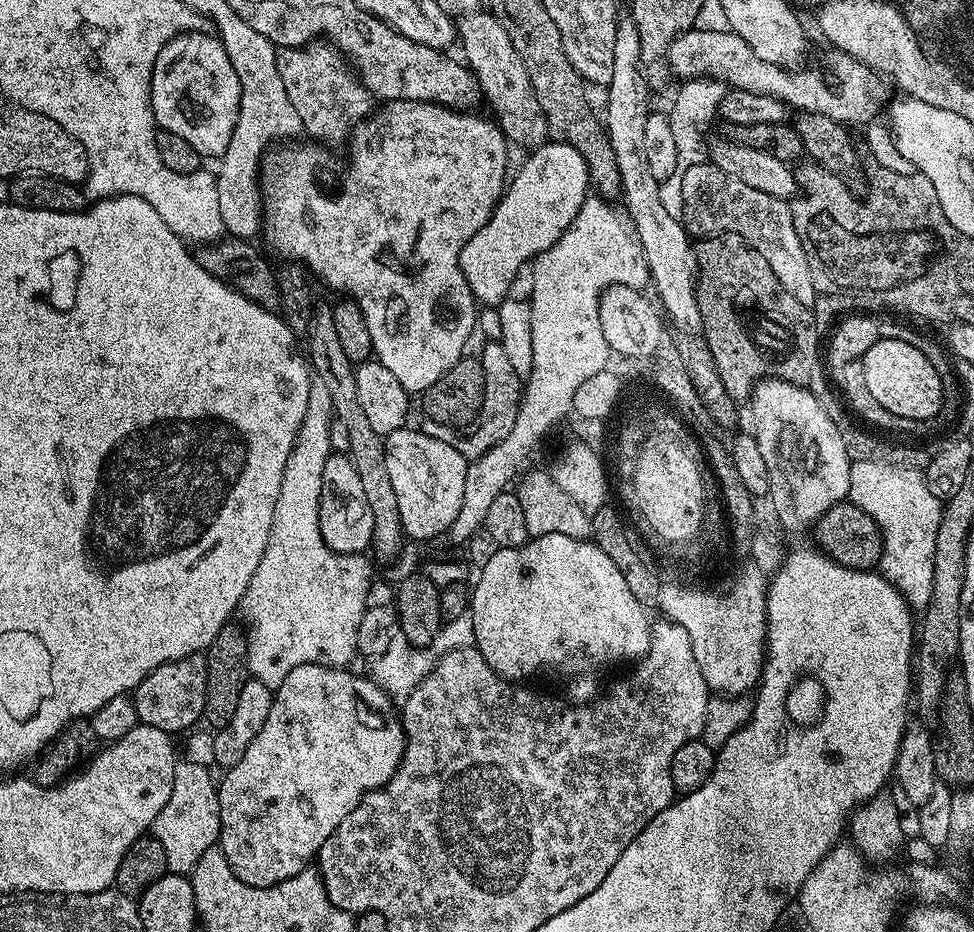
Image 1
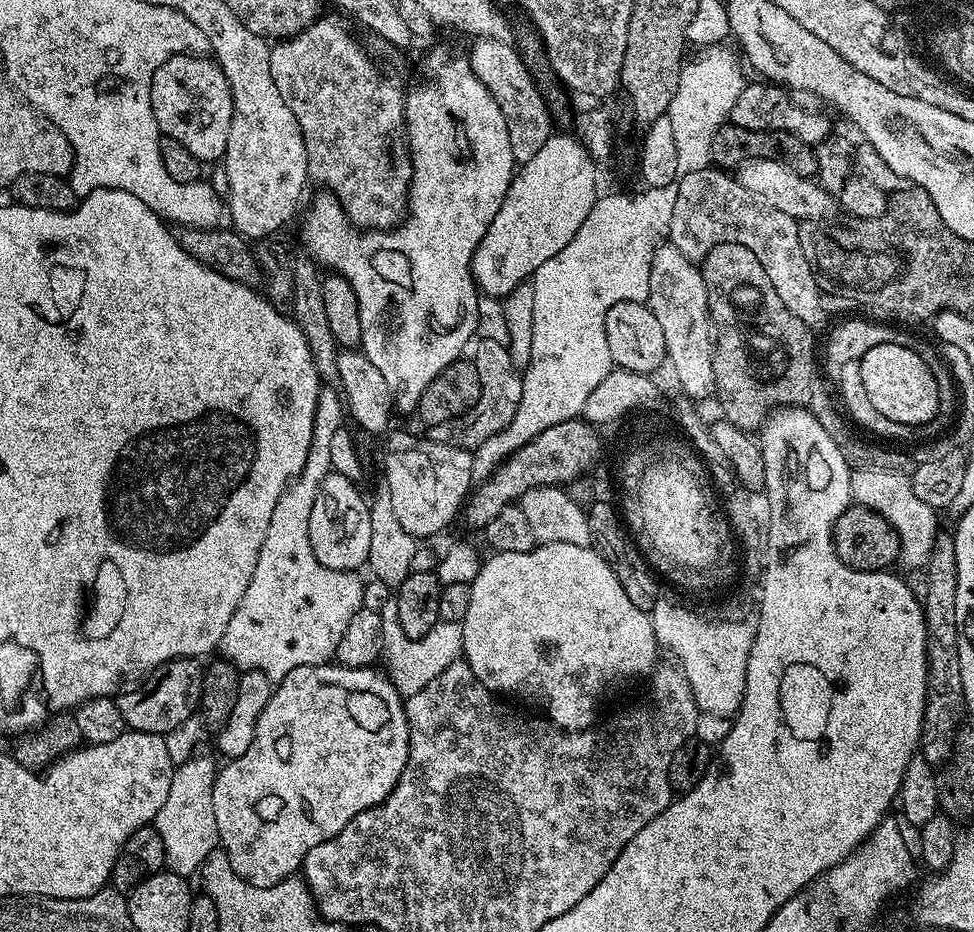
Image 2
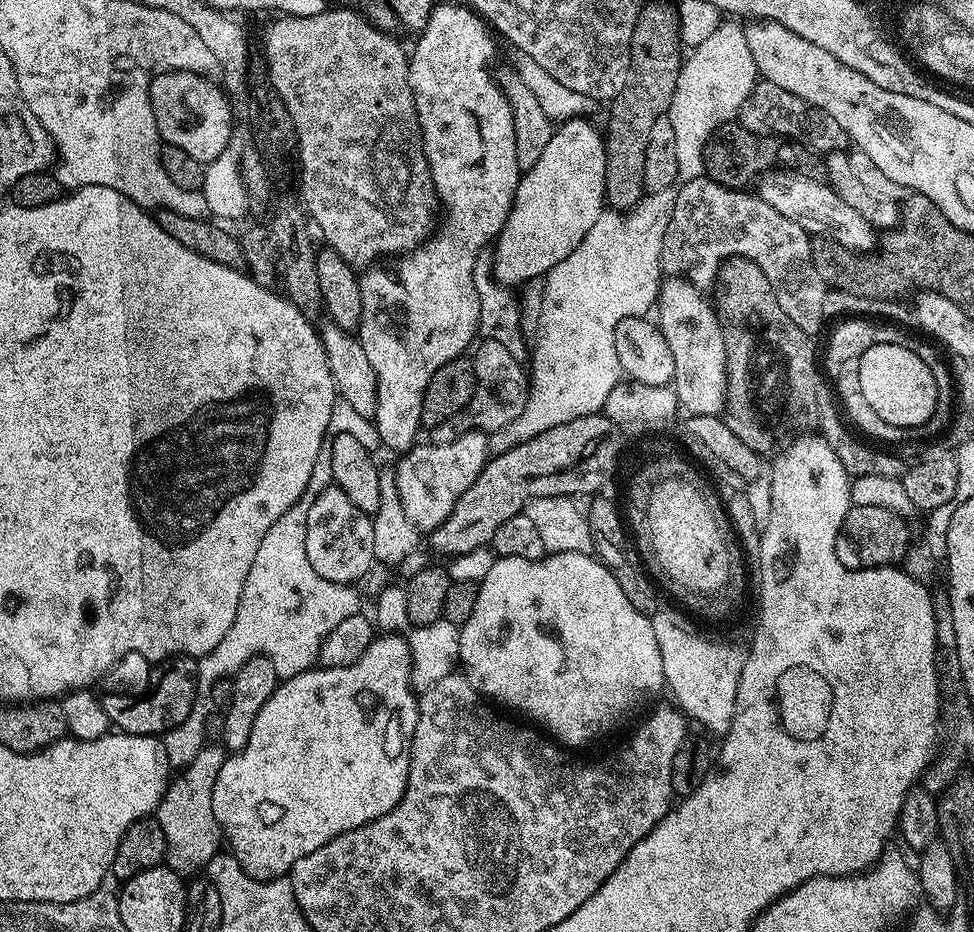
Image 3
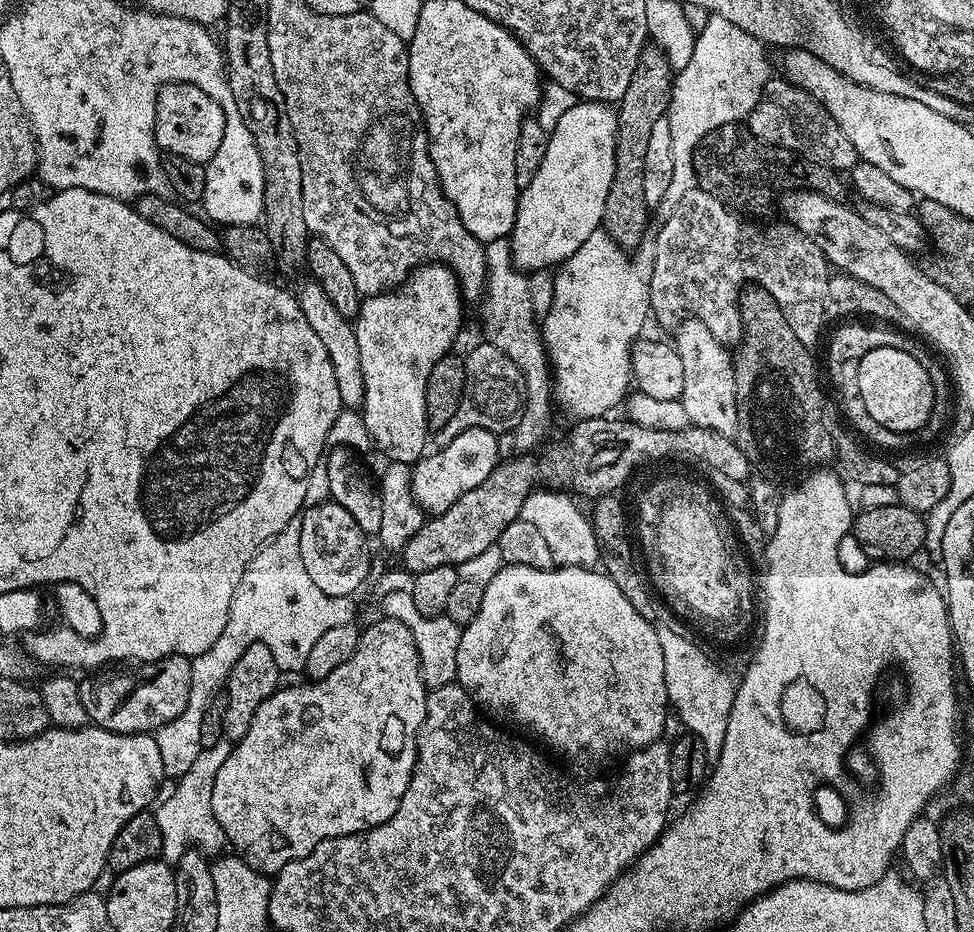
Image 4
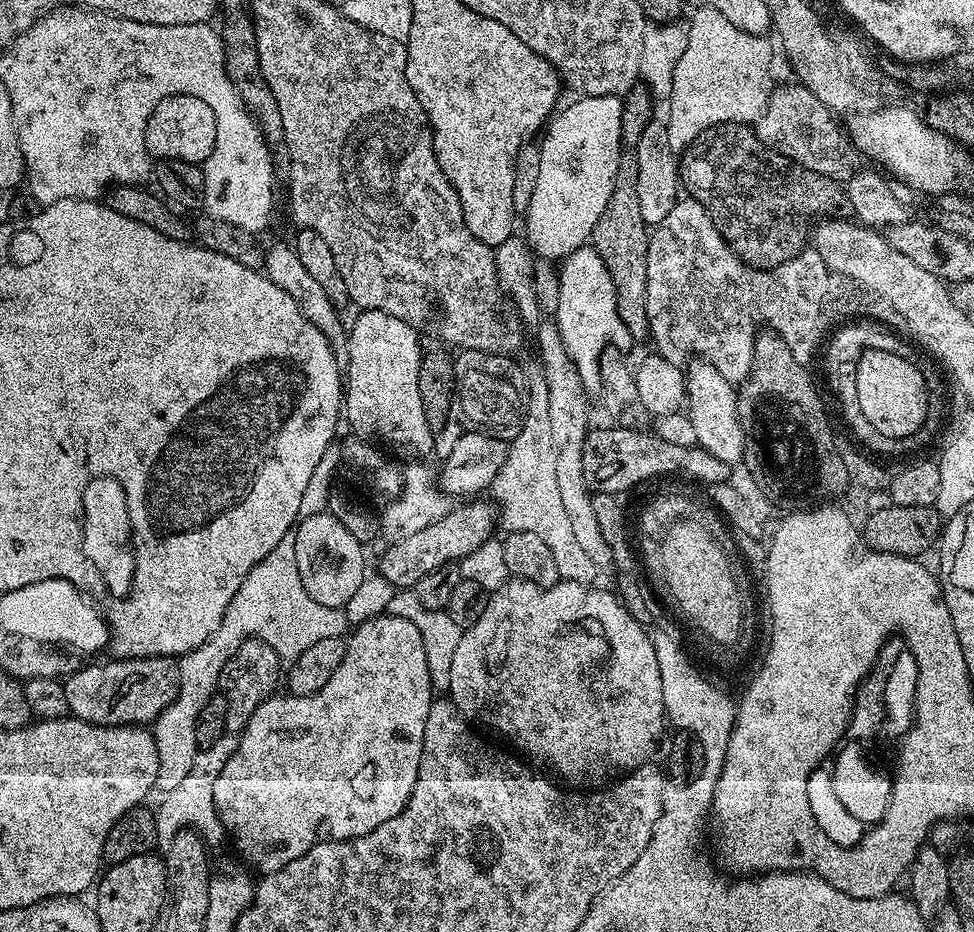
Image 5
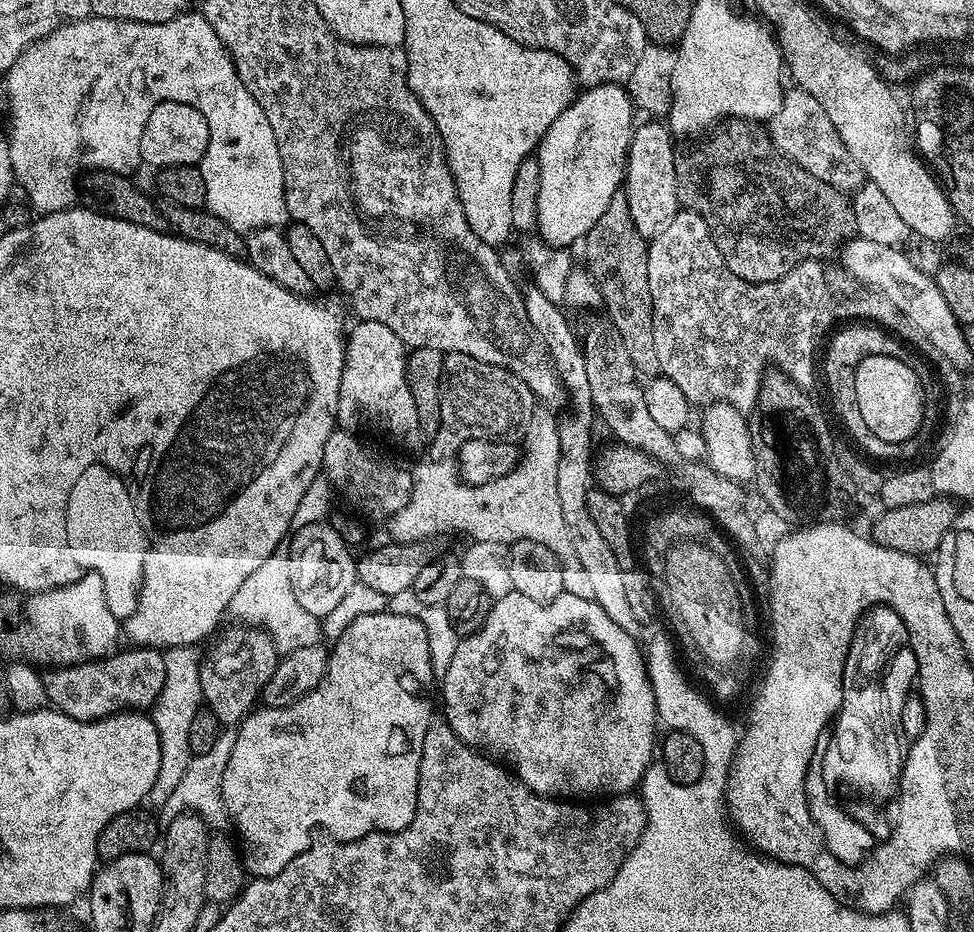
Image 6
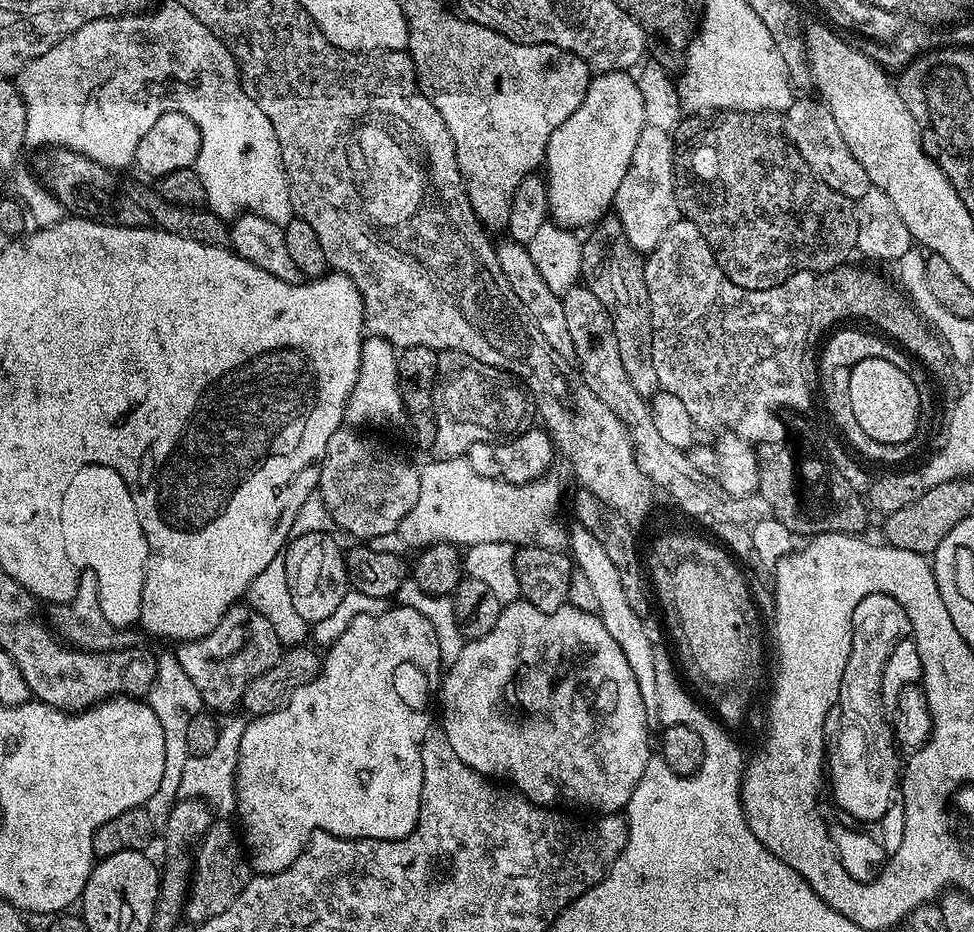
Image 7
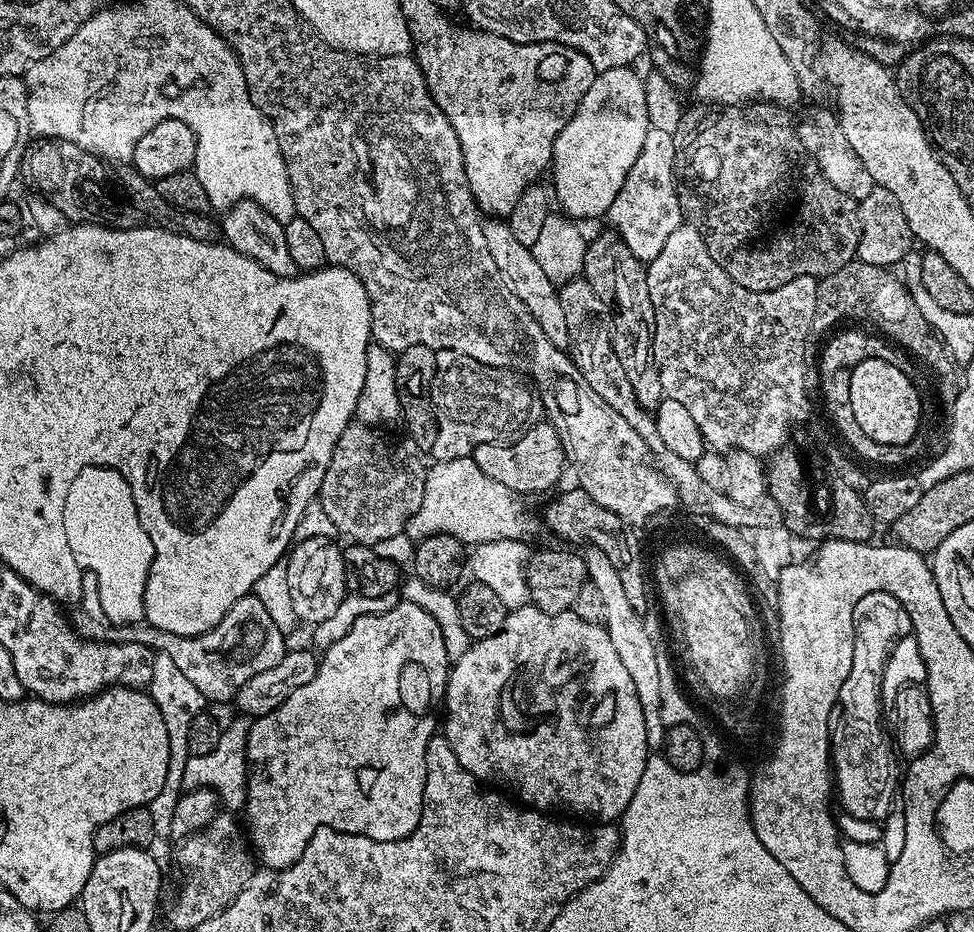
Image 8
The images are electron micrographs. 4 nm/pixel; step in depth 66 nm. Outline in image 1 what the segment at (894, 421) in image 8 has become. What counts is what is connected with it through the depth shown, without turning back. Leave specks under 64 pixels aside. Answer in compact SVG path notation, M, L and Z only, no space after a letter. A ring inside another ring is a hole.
M883 339L865 352L862 375L870 395L883 409L906 419L934 419L943 402L943 384L938 371L922 351L909 342Z

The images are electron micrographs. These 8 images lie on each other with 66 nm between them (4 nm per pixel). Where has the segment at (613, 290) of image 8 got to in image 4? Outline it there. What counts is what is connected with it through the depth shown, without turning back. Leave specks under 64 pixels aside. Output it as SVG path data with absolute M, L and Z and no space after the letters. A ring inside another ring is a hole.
M656 46L645 47L639 56L638 66L630 78L630 86L626 86L626 94L618 101L616 108L616 153L614 154L614 182L610 182L610 194L606 194L606 210L604 211L603 231L609 238L625 250L632 250L645 239L648 228L648 212L650 206L642 194L642 174L646 170L646 141L650 138L650 130L654 122L662 118L668 111L668 103L672 97L674 74L664 53Z

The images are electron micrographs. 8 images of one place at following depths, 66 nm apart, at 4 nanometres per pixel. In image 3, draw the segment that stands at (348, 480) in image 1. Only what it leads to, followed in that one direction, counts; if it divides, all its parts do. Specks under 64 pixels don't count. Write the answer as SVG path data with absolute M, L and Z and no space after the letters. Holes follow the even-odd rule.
M329 486L314 498L310 514L306 514L306 558L310 558L310 566L314 566L314 570L318 570L322 578L339 584L355 585L356 580L362 579L372 566L374 567L373 535L372 517L367 516L357 504L350 502L350 498L342 489Z

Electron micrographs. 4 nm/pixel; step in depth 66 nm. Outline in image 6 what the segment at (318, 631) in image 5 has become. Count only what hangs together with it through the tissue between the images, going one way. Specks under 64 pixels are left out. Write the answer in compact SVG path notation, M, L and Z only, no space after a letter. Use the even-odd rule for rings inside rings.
M281 546L238 586L234 598L230 598L230 606L227 610L233 621L250 624L270 634L270 638L276 644L277 653L287 654L298 650L302 646L321 643L322 624L310 610L302 610L297 595L294 594L294 586L290 582L290 558L287 547ZM195 647L170 648L164 652L166 662L166 682L162 686L162 694L158 694L156 703L150 709L154 726L158 730L158 742L162 750L162 762L158 766L158 778L154 778L154 786L150 790L148 800L162 806L170 794L174 794L182 774L186 774L186 766L192 761L190 750L190 722L194 714L198 714L204 704L202 682L200 681L201 653Z

